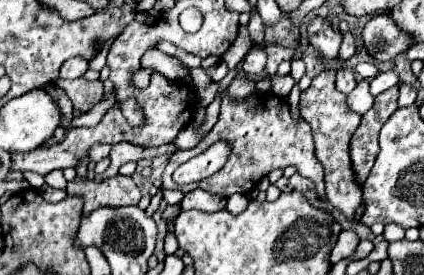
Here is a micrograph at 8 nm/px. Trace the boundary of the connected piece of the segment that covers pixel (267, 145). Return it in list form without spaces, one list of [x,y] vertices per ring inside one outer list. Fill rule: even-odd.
[[[255,93],[251,95],[247,101],[243,103],[235,103],[227,97],[223,97],[221,103],[221,115],[219,121],[213,125],[211,133],[207,133],[207,137],[203,137],[203,141],[187,151],[177,151],[169,163],[165,167],[162,174],[162,188],[169,190],[190,191],[189,187],[183,187],[173,182],[172,173],[185,161],[189,161],[191,157],[203,153],[207,147],[211,147],[217,139],[225,139],[231,143],[231,157],[225,163],[225,167],[221,171],[217,171],[215,175],[199,181],[199,187],[209,191],[209,193],[217,193],[221,197],[229,197],[233,193],[249,193],[249,189],[253,189],[257,185],[257,181],[271,173],[273,169],[283,169],[289,165],[295,165],[297,171],[303,177],[313,179],[315,183],[315,191],[323,197],[325,195],[325,181],[323,181],[323,167],[319,165],[319,161],[315,159],[315,147],[313,147],[313,135],[311,129],[305,121],[299,121],[299,125],[291,119],[289,115],[289,105],[281,99],[277,99],[275,95],[265,95],[265,93]]]

